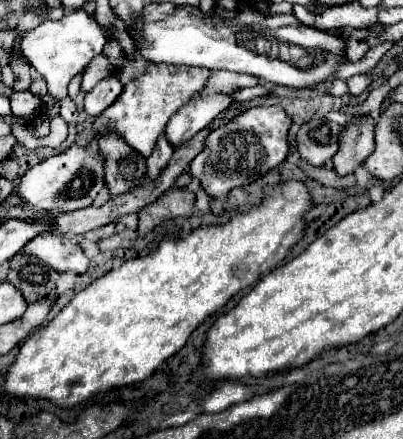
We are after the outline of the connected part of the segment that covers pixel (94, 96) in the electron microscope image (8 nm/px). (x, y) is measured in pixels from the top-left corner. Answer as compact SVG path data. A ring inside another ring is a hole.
M114 71L106 79L102 79L90 93L86 93L84 109L88 115L100 115L104 109L108 109L122 93L124 85L118 81L118 73Z

